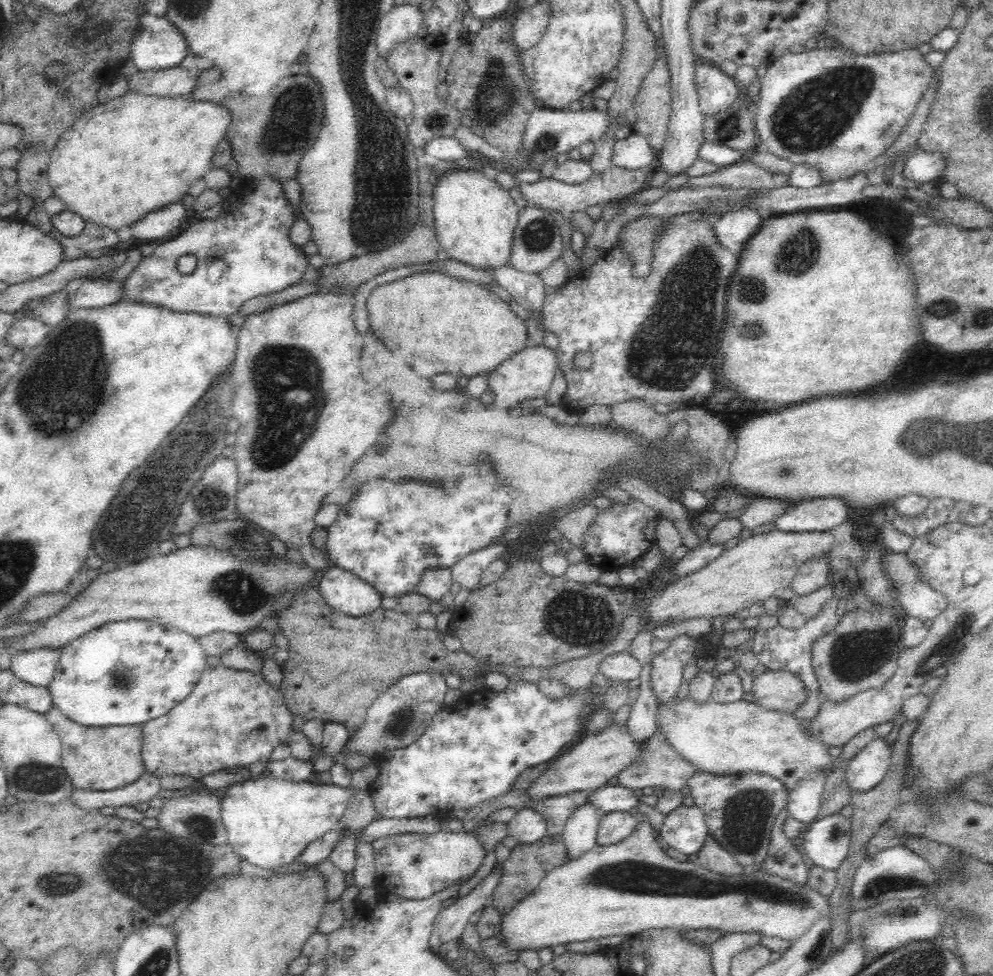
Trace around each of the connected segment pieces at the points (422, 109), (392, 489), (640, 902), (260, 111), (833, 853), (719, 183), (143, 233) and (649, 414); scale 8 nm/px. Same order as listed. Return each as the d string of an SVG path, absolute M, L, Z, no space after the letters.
M426 26L422 28L401 45L398 45L388 56L385 62L388 64L394 74L397 76L400 86L404 87L412 99L413 112L412 124L407 128L410 142L416 148L424 148L431 140L441 136L455 136L456 129L462 127L464 116L448 104L447 99L438 96L438 67L440 67L441 46L443 45L443 36L433 34L427 31Z
M486 466L470 468L460 484L446 484L446 488L414 480L370 480L328 528L327 559L331 566L349 570L372 585L383 597L414 593L426 569L448 568L472 550L500 540L512 498L506 488L494 488L494 476Z
M647 820L638 823L633 833L620 842L602 846L596 845L592 850L585 852L578 858L570 859L566 864L549 870L547 876L540 882L536 890L528 895L522 902L519 902L506 916L502 917L501 936L505 943L514 950L538 949L554 946L556 944L566 944L566 942L578 942L585 940L598 940L607 936L636 936L638 933L650 929L672 928L678 930L698 930L712 929L725 933L747 933L754 932L762 936L778 937L782 940L793 943L798 940L818 919L829 916L829 897L824 896L820 891L814 890L805 884L794 884L794 882L782 879L774 874L769 874L760 867L745 869L741 874L722 875L704 868L700 864L691 861L678 861L666 854L661 849L660 843L655 839L655 832Z
M215 67L193 73L196 86L188 92L188 98L213 102L226 107L231 114L230 126L224 134L232 147L231 158L237 163L237 174L242 179L270 177L281 183L294 179L298 162L314 144L323 118L322 91L314 78L306 74L281 78L280 86L270 94L254 96L234 94L220 83L220 71Z
M837 813L805 828L801 854L806 854L816 866L835 870L846 858L850 841L851 821Z
M746 160L727 165L710 174L690 177L683 185L669 191L706 187L720 187L722 189L780 188L786 186L786 180L788 180L788 174L770 173Z
M183 201L173 202L161 209L149 212L140 222L132 225L132 236L146 241L171 238L186 220L186 205Z
M628 401L611 407L614 426L642 440L664 440L671 424L665 415L643 401Z

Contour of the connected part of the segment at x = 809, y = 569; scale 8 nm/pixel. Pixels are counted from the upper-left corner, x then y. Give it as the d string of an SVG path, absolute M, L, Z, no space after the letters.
M828 554L818 559L810 559L806 561L798 569L796 576L790 584L791 594L794 593L790 600L801 597L816 589L822 588L830 584L830 569L828 569Z

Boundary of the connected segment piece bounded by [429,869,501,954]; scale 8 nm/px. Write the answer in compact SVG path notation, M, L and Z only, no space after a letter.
M495 870L484 878L474 890L459 897L454 904L443 908L436 916L429 938L430 951L438 954L440 946L462 936L469 918L483 908L488 897L492 896L498 885L501 871Z

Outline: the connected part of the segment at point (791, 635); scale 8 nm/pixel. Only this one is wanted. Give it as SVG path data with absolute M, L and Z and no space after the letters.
M832 597L824 603L820 614L817 614L811 619L807 619L802 628L787 629L783 626L776 626L774 628L759 629L758 633L753 635L753 644L751 652L758 659L758 663L763 664L768 671L785 670L794 675L798 675L798 679L802 681L804 690L808 691L806 700L793 711L793 715L800 720L813 719L819 711L821 703L818 701L818 683L816 675L814 675L814 667L812 666L812 645L816 639L822 635L831 633L835 626L839 623L842 615L846 614L851 608L849 601L840 600L840 598Z

